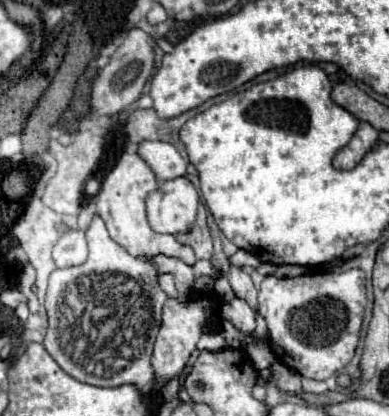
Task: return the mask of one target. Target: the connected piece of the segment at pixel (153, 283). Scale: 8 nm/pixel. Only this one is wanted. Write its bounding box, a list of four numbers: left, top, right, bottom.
[44,216,224,392]

